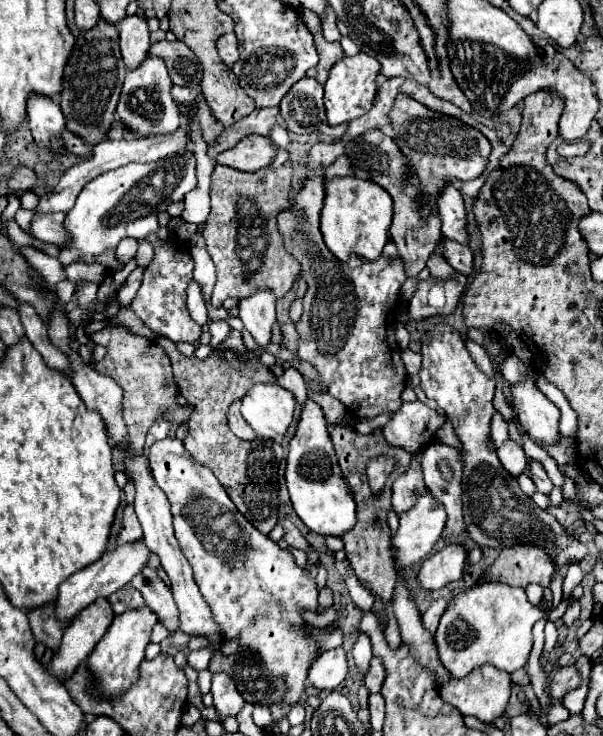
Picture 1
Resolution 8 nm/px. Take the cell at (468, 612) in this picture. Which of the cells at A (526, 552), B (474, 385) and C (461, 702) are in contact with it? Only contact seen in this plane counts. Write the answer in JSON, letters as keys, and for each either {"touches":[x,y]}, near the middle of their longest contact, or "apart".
{"A":{"touches":[502,583]},"B":{"touches":[532,636]},"C":{"touches":[479,667]}}

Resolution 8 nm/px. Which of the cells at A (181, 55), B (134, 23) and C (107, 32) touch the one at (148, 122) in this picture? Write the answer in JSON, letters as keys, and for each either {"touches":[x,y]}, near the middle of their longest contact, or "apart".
{"A":{"touches":[165,66]},"B":{"touches":[138,66]},"C":{"touches":[121,91]}}

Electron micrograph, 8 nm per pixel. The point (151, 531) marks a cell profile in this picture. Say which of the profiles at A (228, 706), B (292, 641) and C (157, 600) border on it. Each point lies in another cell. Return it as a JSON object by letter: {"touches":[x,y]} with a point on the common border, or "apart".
{"A":"apart","B":{"touches":[182,552]},"C":{"touches":[176,606]}}

